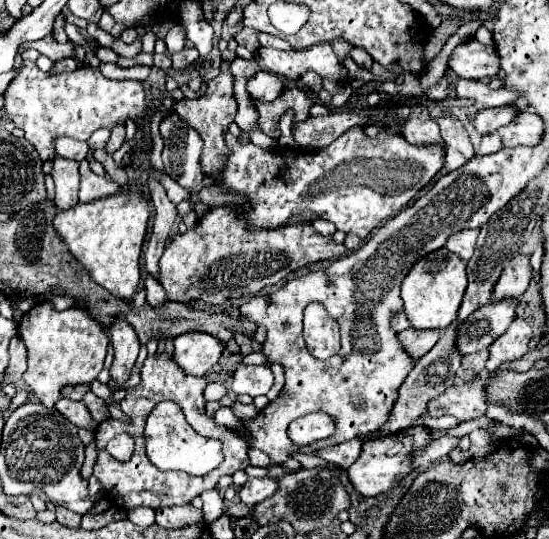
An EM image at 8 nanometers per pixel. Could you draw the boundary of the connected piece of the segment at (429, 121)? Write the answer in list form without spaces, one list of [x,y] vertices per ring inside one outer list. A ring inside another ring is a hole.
[[[413,103],[409,107],[411,107],[411,115],[403,125],[403,137],[411,145],[445,147],[445,141],[439,133],[439,125],[437,125],[435,117],[431,117],[429,107],[423,103]]]

